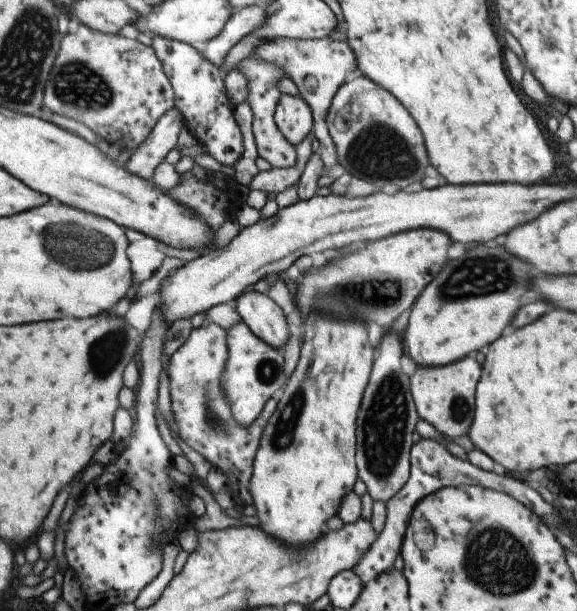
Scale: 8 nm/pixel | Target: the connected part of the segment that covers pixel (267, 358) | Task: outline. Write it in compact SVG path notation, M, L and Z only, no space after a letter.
M242 320L238 324L224 328L224 334L226 334L226 362L220 376L222 398L230 408L234 424L248 426L257 419L260 410L266 407L268 398L274 397L276 390L280 390L286 380L282 372L283 352L270 348L268 344L254 337Z

